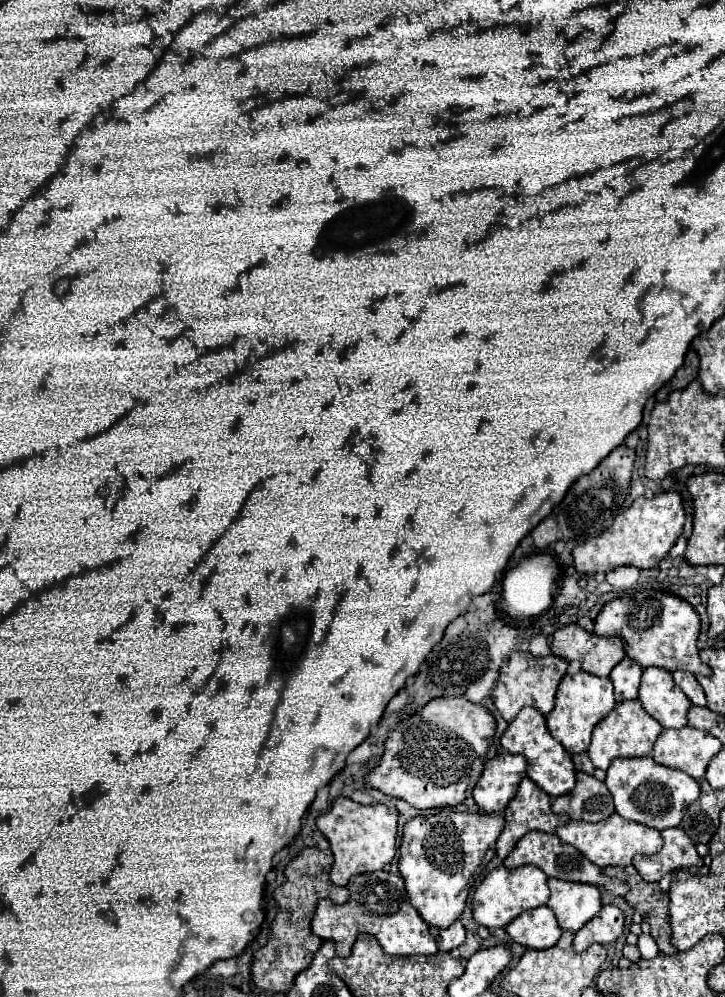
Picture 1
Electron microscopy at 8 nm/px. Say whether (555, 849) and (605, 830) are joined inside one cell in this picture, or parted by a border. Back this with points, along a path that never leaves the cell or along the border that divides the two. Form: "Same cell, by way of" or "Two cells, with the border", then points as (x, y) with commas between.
Two cells, with the border (555, 834), (564, 843), (569, 843), (576, 847), (576, 849), (579, 849), (582, 855), (585, 855), (603, 870)

